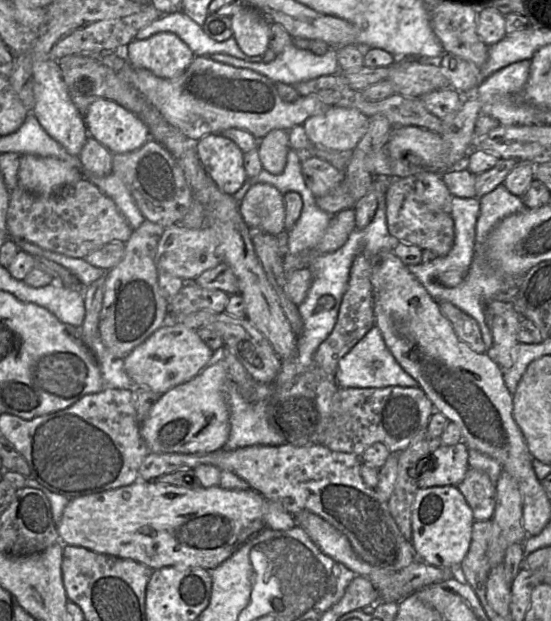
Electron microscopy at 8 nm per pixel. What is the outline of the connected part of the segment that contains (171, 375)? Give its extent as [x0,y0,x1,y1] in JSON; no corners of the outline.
[123,323,214,394]

